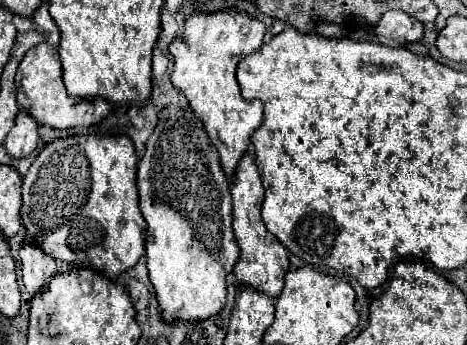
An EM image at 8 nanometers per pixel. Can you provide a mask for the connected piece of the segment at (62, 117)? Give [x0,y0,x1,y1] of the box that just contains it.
[16,43,111,129]

